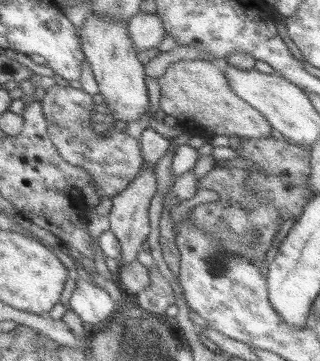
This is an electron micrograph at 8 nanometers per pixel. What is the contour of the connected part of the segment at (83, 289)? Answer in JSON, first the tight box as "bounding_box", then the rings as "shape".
{"bounding_box":[68,280,118,332],"shape":[[[77,280],[75,289],[68,300],[69,309],[81,319],[81,323],[91,332],[96,325],[104,329],[111,321],[118,304],[114,303],[105,290],[94,283]]]}

